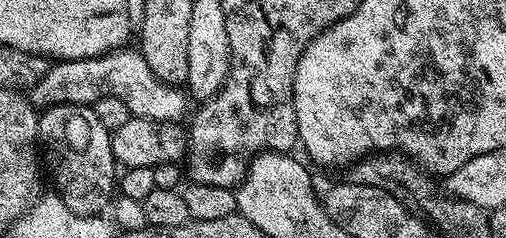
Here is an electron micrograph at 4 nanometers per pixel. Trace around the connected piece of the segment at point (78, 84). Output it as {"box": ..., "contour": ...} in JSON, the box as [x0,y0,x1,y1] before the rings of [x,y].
{"box":[27,49,186,123],"contour":[[[129,49],[112,50],[110,54],[101,54],[97,58],[58,61],[28,91],[27,97],[34,107],[48,108],[50,106],[92,106],[101,98],[115,96],[115,100],[123,100],[123,104],[127,104],[132,117],[171,123],[181,120],[177,118],[185,114],[186,91],[159,80],[159,76],[155,76],[155,72],[147,68],[145,57],[136,49]]]}

